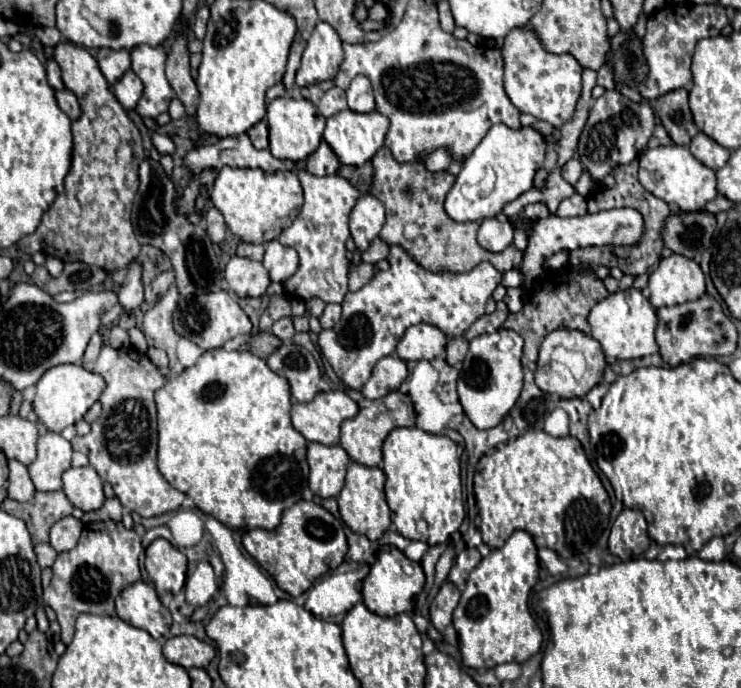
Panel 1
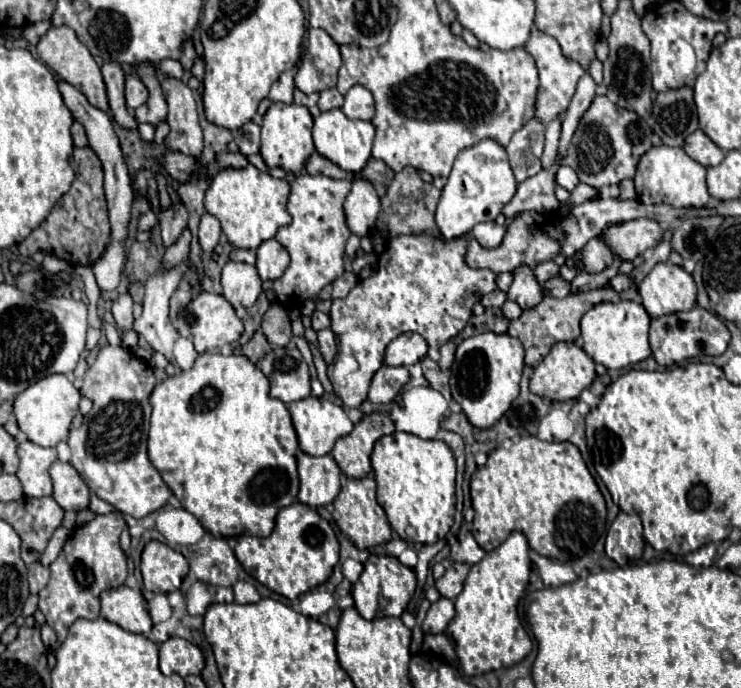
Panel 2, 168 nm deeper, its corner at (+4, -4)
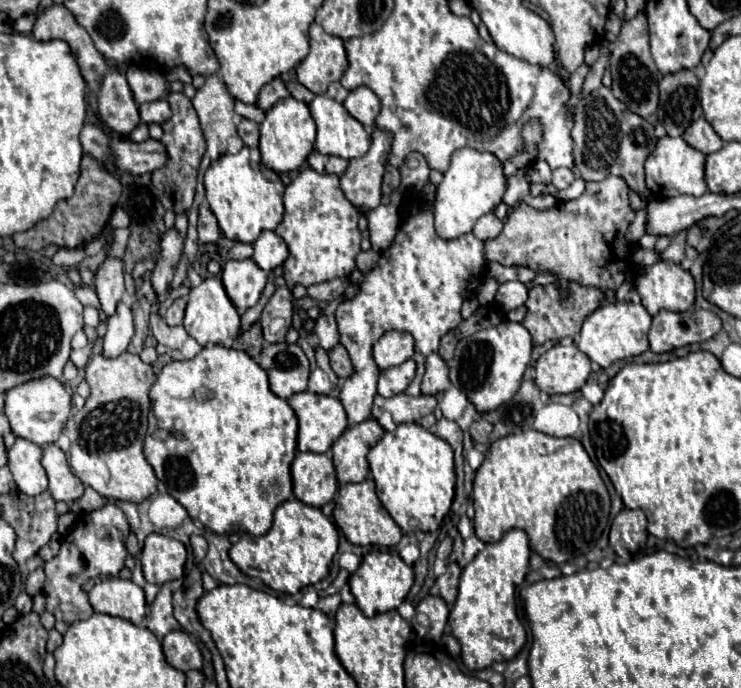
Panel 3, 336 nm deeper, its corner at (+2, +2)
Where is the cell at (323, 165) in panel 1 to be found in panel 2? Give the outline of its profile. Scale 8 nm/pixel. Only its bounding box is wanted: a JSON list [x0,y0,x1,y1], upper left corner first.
[305,152,347,178]

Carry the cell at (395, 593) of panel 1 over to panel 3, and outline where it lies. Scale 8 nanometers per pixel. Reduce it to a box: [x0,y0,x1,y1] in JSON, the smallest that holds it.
[349,550,413,616]

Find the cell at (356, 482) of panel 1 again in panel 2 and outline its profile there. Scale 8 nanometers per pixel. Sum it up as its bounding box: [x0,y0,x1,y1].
[333,478,393,550]

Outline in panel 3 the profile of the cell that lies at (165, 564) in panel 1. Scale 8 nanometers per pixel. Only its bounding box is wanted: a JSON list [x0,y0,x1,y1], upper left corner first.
[141,534,187,586]

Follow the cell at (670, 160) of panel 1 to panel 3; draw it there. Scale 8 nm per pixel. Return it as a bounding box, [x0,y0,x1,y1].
[645,136,707,198]

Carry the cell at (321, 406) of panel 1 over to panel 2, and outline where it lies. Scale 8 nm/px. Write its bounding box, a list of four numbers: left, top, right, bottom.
[289,396,353,456]

